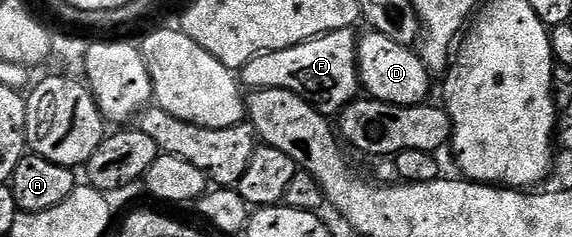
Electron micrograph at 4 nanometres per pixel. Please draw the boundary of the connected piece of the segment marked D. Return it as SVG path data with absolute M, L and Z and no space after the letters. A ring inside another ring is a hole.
M372 30L366 31L366 36L362 35L357 42L357 75L359 77L359 84L362 89L365 88L370 97L375 100L382 100L383 102L391 102L392 104L420 104L422 101L426 99L425 96L429 92L429 79L431 79L431 73L429 71L429 67L421 61L420 55L410 45L408 44L400 44L399 42L395 42L391 37L387 34L379 34L378 32L374 32Z

